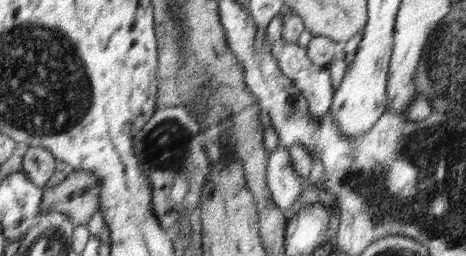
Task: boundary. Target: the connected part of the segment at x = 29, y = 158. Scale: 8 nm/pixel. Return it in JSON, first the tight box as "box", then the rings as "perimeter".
{"box":[22,146,56,189],"perimeter":[[[27,146],[22,156],[22,171],[44,189],[46,181],[56,172],[56,161],[49,149]]]}

